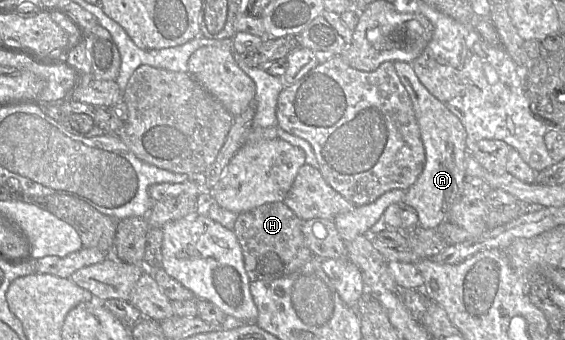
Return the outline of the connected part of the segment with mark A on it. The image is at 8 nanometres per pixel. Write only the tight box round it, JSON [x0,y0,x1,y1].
[393,61,466,228]

